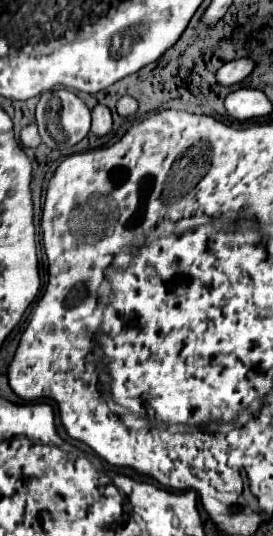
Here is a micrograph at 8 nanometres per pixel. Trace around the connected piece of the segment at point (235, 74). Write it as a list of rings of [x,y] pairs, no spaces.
[[[237,59],[237,61],[225,63],[217,71],[215,79],[217,79],[217,85],[229,87],[229,85],[235,85],[235,83],[243,81],[251,71],[253,71],[253,61],[251,59]]]

